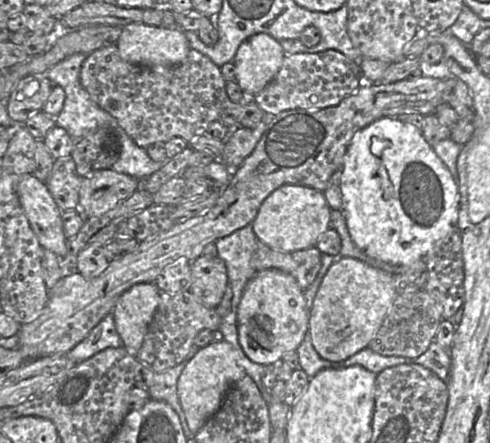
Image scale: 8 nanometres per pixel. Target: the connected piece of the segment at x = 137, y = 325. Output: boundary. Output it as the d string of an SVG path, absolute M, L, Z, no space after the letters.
M138 283L118 298L112 310L122 346L132 356L136 357L142 346L159 299L155 283Z

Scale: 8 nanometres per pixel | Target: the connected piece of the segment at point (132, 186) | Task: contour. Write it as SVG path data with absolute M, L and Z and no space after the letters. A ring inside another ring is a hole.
M103 169L82 178L79 202L76 207L84 219L100 217L130 197L140 187L140 180Z

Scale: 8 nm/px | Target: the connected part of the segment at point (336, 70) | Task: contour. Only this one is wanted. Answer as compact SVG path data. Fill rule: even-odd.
M326 50L319 53L296 53L284 56L278 73L253 97L253 101L265 114L275 116L290 109L324 109L336 106L359 86L359 62L350 60L341 52Z

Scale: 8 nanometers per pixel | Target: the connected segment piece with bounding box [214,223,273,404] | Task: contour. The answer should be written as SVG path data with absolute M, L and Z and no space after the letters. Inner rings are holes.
M252 223L234 231L228 236L216 240L214 243L217 249L217 256L224 261L227 269L226 290L221 302L215 308L221 318L221 324L218 331L214 332L215 340L224 340L232 346L233 350L237 354L238 362L244 368L246 374L253 379L266 404L269 404L273 399L270 394L271 389L265 388L261 381L264 365L252 362L243 352L238 340L238 305L247 283L255 275L255 270L251 267L251 257L257 244L257 237L253 232Z

